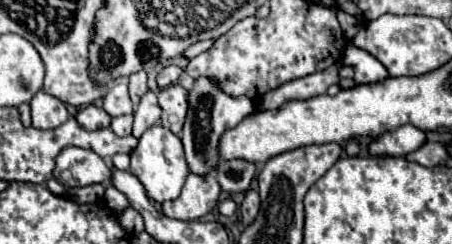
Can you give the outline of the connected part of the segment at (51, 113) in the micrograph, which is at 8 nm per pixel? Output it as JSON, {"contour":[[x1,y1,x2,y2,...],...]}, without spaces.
{"contour":[[40,90,32,98,30,106,32,106,32,126,34,128,42,128,42,130,56,128,56,126,64,124,70,118,64,102,60,102,58,98,46,94,44,90]]}

